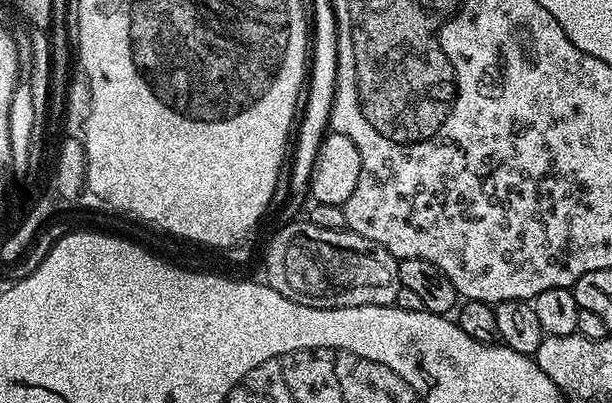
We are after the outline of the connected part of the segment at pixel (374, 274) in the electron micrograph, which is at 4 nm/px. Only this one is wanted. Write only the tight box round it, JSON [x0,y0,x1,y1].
[265,222,403,308]

